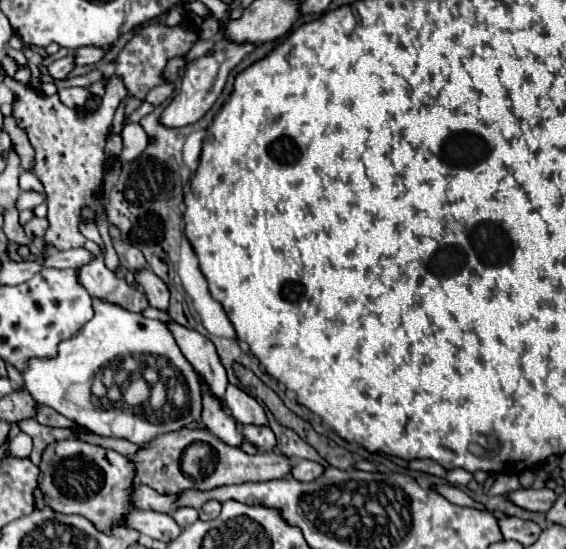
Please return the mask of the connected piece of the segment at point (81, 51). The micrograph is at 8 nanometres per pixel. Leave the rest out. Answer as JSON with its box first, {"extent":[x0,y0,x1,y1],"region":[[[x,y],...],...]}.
{"extent":[74,46,106,66],"region":[[[86,46],[86,48],[78,48],[74,50],[74,56],[76,56],[76,64],[78,66],[84,66],[84,64],[96,64],[104,58],[106,50],[104,48],[94,48],[94,46]]]}

